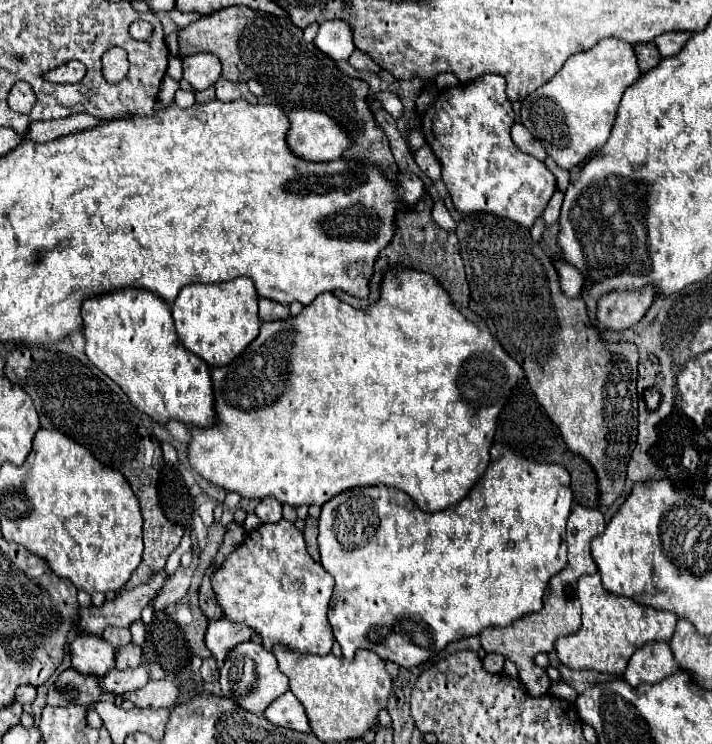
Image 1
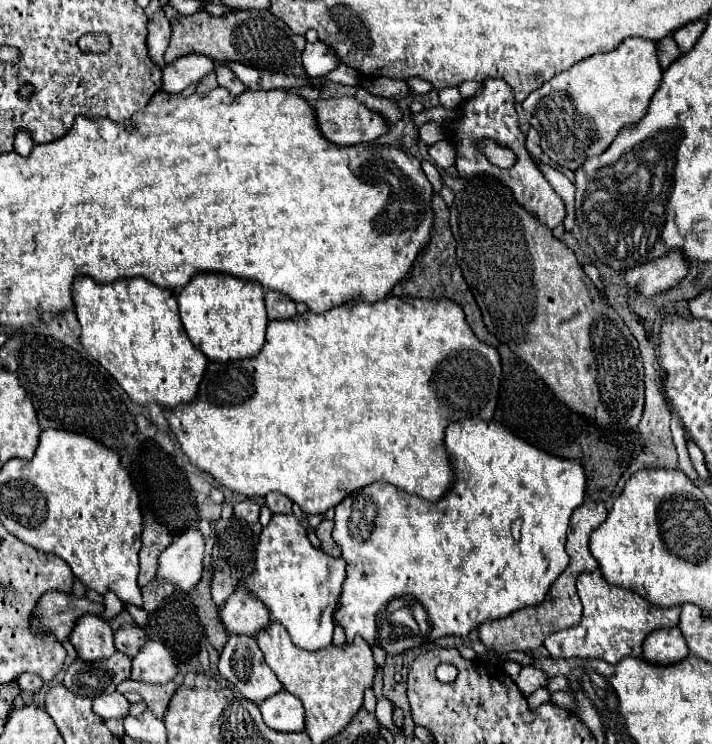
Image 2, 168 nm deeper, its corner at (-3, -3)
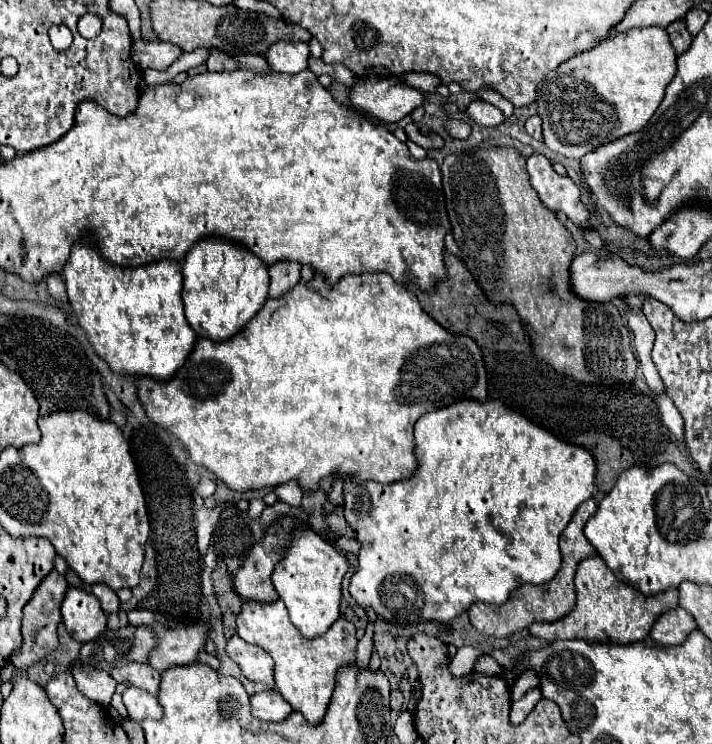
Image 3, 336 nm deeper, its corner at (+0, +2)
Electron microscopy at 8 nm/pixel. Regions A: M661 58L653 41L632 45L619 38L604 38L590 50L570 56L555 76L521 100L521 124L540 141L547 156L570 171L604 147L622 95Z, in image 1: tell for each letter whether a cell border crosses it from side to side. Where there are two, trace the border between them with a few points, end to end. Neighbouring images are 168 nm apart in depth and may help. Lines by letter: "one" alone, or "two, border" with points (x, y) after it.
A: two, border (634, 45), (633, 50), (639, 70), (642, 73)

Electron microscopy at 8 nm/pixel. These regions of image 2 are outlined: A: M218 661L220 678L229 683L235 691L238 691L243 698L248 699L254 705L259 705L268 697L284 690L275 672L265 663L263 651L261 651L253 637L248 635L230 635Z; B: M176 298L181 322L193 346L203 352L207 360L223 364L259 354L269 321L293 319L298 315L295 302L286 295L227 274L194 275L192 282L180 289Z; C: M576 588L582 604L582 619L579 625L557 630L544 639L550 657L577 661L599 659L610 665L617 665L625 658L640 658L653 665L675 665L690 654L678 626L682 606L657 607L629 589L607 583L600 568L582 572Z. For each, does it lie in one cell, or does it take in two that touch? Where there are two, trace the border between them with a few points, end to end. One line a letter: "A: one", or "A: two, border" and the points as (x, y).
A: one
B: two, border (266, 290), (263, 301), (266, 315), (270, 319)
C: two, border (678, 626), (653, 630), (642, 641), (640, 658)

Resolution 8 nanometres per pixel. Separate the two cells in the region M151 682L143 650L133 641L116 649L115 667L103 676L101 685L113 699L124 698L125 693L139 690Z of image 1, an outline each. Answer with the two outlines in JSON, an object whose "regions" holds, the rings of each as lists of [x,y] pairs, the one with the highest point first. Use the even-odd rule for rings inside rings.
{"regions":[[[[133,641],[116,649],[116,669],[124,670],[127,668],[135,668],[140,665],[141,662],[143,662],[143,650],[141,646],[137,646]]],[[[143,661],[135,668],[120,670],[113,667],[111,671],[103,676],[101,685],[113,699],[118,699],[115,696],[120,696],[119,699],[122,699],[125,693],[131,690],[139,690],[150,682],[148,665],[146,661]]]]}

